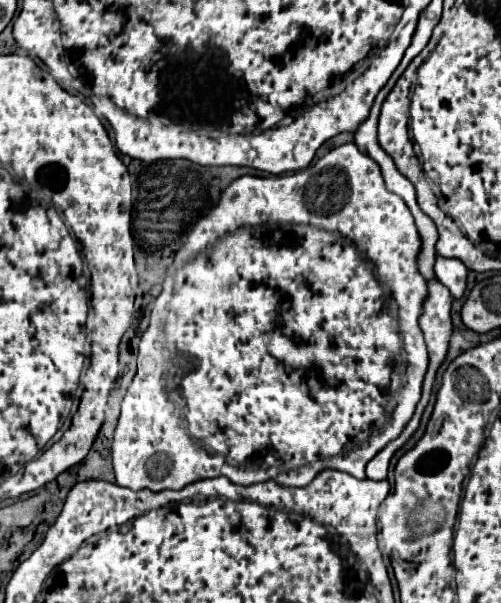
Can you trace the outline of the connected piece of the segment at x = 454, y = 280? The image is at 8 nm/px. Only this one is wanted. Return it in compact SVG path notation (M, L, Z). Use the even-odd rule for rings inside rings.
M436 255L434 261L434 273L438 277L440 283L444 283L452 297L460 299L464 295L464 287L466 287L466 265L460 263L460 259L448 259L442 255Z

